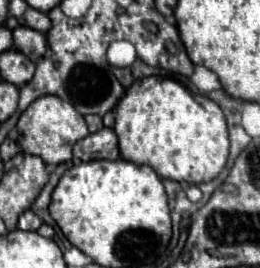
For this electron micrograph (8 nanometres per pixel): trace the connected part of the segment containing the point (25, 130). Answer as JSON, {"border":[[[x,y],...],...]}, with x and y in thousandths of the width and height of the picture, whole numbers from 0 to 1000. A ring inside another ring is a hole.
{"border":[[[162,354],[154,369],[123,377],[115,399],[69,444],[69,534],[77,549],[154,586],[169,608],[246,608],[277,593],[277,541],[338,504],[338,474],[323,437],[277,399],[277,384],[215,362],[215,354]]]}

